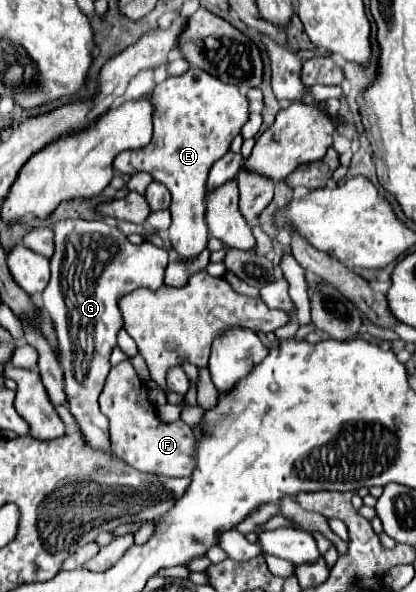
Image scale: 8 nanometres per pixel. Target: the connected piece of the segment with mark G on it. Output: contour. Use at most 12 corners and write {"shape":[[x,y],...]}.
{"shape":[[104,221],[54,227],[44,309],[68,407],[110,451],[98,395],[118,299],[164,285],[168,251]]}

